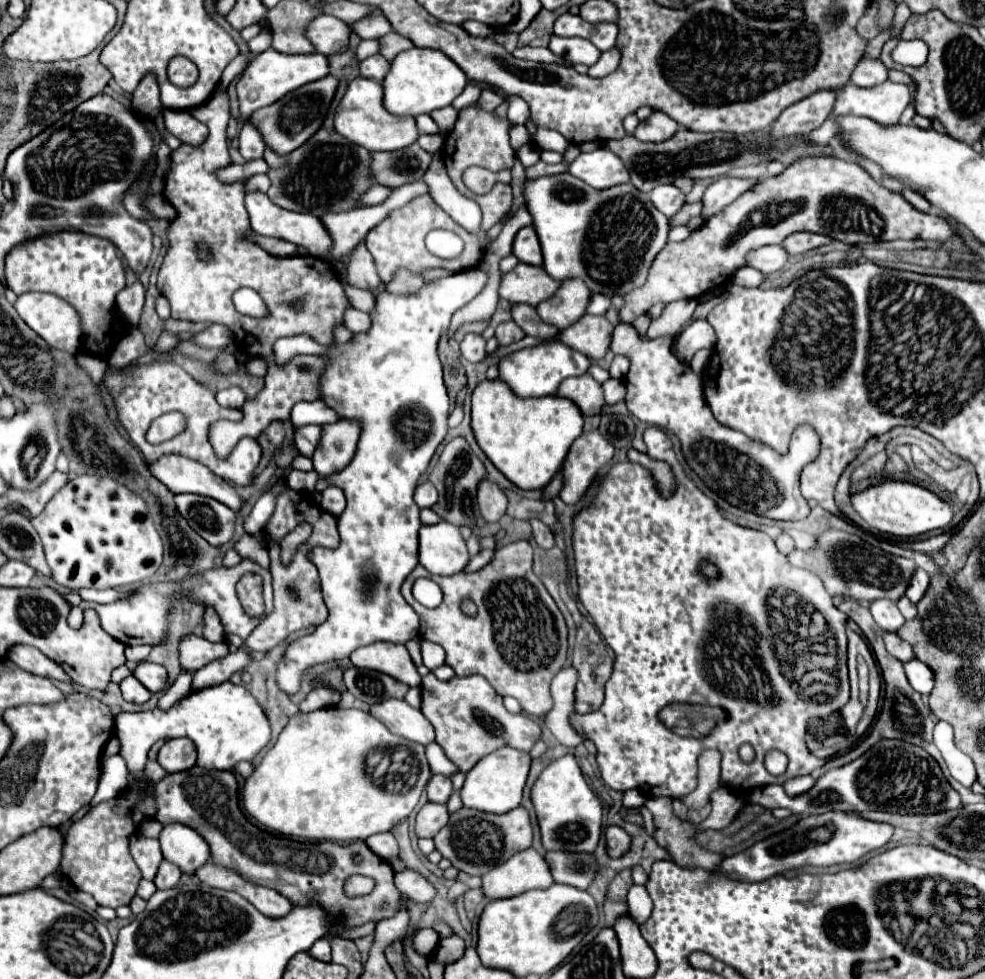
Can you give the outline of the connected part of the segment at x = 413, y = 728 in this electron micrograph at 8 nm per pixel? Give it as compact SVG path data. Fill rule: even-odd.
M386 699L370 705L370 715L382 721L394 735L402 735L410 741L428 745L434 741L434 727L426 721L420 709L410 707L404 699Z

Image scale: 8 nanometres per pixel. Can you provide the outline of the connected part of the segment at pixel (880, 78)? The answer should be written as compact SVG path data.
M862 57L852 73L852 83L858 87L874 87L888 79L888 67L880 59Z

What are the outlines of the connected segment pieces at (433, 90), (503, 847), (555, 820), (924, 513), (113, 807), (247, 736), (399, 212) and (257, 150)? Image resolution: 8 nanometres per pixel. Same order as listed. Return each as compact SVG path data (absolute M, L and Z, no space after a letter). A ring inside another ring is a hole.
M412 47L408 51L402 51L394 57L390 63L390 71L382 81L384 87L384 107L386 111L428 111L450 105L462 89L468 85L466 73L450 61L442 51L438 49L420 49Z
M462 807L450 817L446 827L438 831L434 843L436 843L436 851L440 851L442 857L446 857L456 869L468 875L484 875L496 865L502 865L502 861L508 861L514 853L528 849L532 845L530 817L522 807L502 815L478 813L476 809Z
M572 753L554 759L536 779L530 791L546 851L594 853L602 833L602 803L584 781Z
M886 479L866 487L862 493L854 493L852 505L872 529L898 537L914 537L936 529L946 529L954 519L950 503L942 501L936 493L922 485L900 479ZM886 517L893 517L893 521L886 521Z
M128 789L128 793L120 793L116 799L92 807L80 821L74 821L70 825L64 837L60 863L64 877L68 877L76 889L94 895L98 905L114 909L128 905L136 893L138 881L142 879L140 869L136 867L128 851L128 837L144 819L150 817L154 817L154 801L140 801L138 793L132 789Z
M222 683L210 689L192 691L168 711L152 709L142 713L118 713L116 735L120 739L120 755L126 759L132 773L144 771L148 749L158 739L188 737L194 741L198 759L204 769L234 769L240 761L252 761L271 739L268 717L257 699L242 685Z
M430 195L416 197L408 205L400 207L400 209L394 209L382 223L378 223L374 229L368 231L366 247L372 253L372 257L376 261L376 267L378 267L378 273L380 273L382 279L390 279L398 267L406 267L406 269L410 269L414 273L420 273L422 269L428 269L428 267L446 267L446 269L458 273L458 271L464 271L464 269L470 269L470 267L478 265L478 261L482 259L482 249L480 249L478 237L474 237L472 233L462 229L448 213L444 213L442 207L438 207L432 201ZM432 229L456 231L464 239L462 255L456 257L456 259L438 259L432 253L428 253L426 245L424 245L424 237Z
M244 123L242 125L242 131L240 131L240 155L246 159L246 161L252 161L252 159L260 159L264 155L264 141L262 141L262 135L250 125L250 123Z

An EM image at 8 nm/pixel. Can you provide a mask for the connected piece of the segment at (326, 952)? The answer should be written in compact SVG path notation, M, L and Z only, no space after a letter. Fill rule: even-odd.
M318 939L312 947L310 947L310 955L316 957L318 961L330 961L330 943L326 939Z

